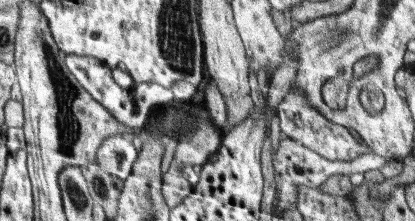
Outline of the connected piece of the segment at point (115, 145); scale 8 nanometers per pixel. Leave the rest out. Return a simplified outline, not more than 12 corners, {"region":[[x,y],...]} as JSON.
{"region":[[110,135],[95,163],[124,181],[139,152],[131,137]]}

